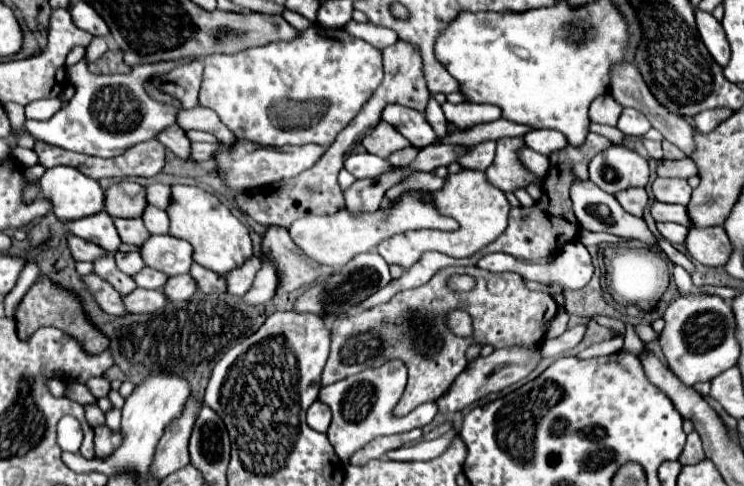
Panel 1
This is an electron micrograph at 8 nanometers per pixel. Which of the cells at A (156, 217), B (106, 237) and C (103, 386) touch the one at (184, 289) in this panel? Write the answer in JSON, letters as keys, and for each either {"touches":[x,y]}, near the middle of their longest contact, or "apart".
{"A":"apart","B":"apart","C":"apart"}

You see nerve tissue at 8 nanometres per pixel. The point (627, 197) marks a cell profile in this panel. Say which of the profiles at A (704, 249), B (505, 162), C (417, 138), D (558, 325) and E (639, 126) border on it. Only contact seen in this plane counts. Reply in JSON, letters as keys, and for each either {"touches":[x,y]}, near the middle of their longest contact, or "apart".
{"A":"apart","B":"apart","C":"apart","D":"apart","E":"apart"}

